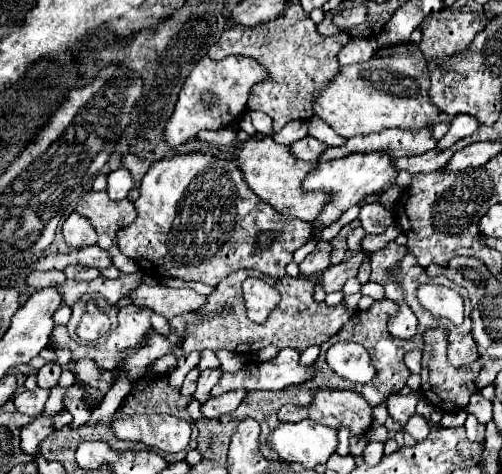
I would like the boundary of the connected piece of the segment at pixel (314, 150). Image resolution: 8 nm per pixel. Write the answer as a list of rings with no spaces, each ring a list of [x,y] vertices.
[[[307,135],[307,137],[303,137],[303,139],[295,141],[295,143],[291,143],[289,149],[291,149],[291,153],[293,153],[297,159],[303,159],[303,161],[311,161],[311,163],[315,163],[317,157],[323,153],[325,143],[321,143],[321,141],[317,141],[315,137]]]

